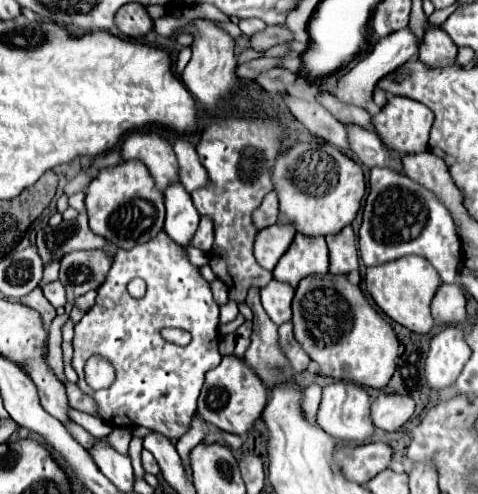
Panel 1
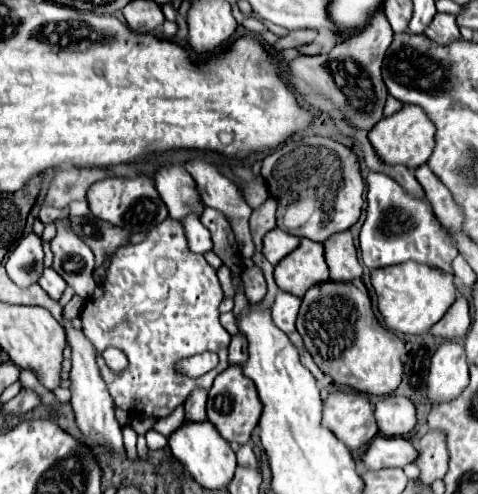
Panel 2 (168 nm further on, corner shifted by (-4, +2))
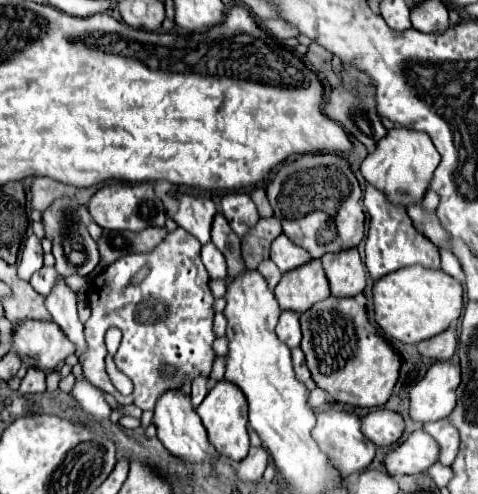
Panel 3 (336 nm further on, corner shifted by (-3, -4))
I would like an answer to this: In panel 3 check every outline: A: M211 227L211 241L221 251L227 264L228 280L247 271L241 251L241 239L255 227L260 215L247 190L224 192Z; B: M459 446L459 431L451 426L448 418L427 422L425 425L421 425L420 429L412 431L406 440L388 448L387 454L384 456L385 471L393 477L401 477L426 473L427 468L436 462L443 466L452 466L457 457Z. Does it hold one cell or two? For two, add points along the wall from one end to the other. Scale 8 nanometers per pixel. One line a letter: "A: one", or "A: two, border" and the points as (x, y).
A: two, border (219, 210), (232, 231), (240, 239)
B: two, border (421, 429), (424, 429), (438, 446), (437, 461)

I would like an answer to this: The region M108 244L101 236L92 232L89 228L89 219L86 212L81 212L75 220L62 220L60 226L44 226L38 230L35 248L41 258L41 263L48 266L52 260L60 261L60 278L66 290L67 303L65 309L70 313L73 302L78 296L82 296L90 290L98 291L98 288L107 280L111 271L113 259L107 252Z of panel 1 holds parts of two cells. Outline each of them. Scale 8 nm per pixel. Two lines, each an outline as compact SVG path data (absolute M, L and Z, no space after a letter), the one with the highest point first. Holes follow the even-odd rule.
M86 212L79 213L75 220L62 220L56 228L48 225L40 228L35 244L43 267L48 266L52 260L63 260L70 252L107 247L106 240L89 228Z
M92 249L70 252L60 261L60 278L66 290L67 303L65 309L70 313L73 302L90 290L98 288L107 280L113 259L107 249Z

